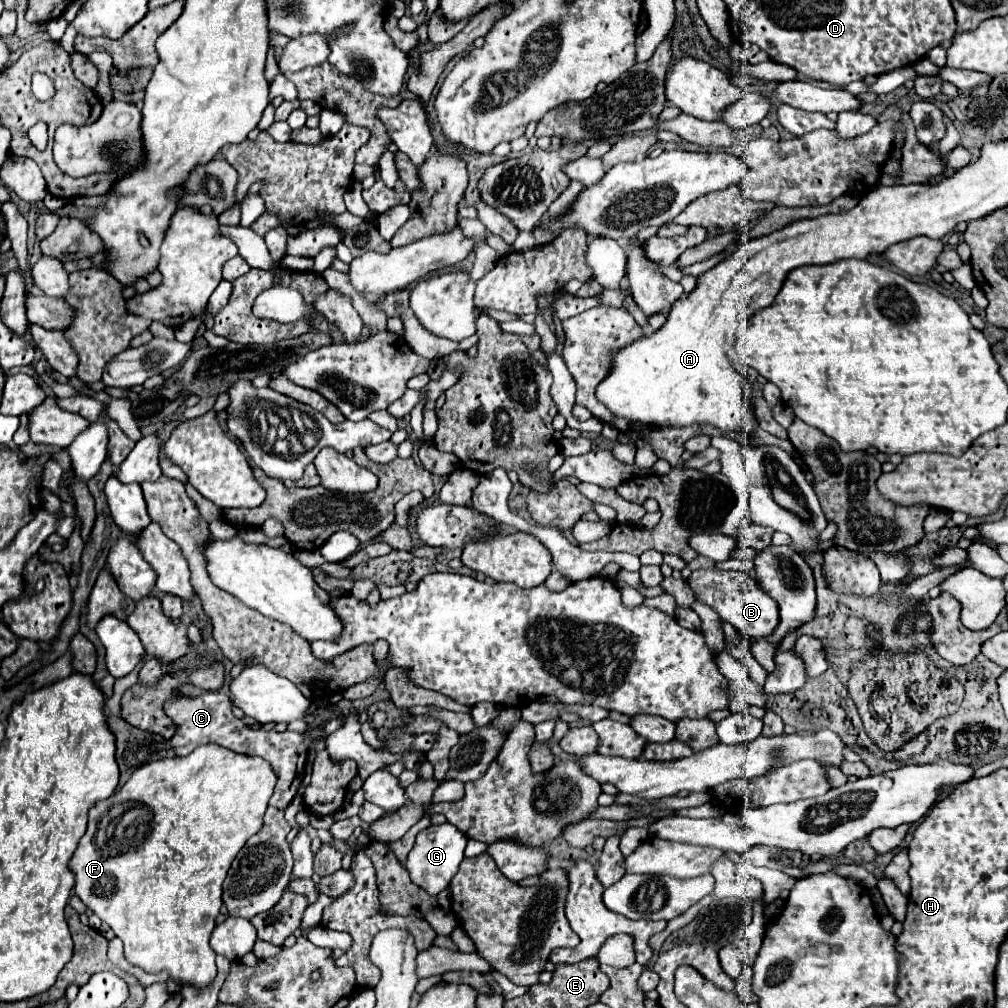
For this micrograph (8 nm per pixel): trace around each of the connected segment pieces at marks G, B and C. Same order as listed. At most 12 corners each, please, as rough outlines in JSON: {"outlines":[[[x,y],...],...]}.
{"outlines":[[[448,822],[422,830],[406,860],[430,896],[450,884],[468,838]],[[696,570],[688,584],[746,638],[780,622],[776,602],[752,578]],[[226,694],[170,698],[176,756],[218,744],[260,756],[278,776],[286,808],[304,778],[302,734],[250,728]]]}

